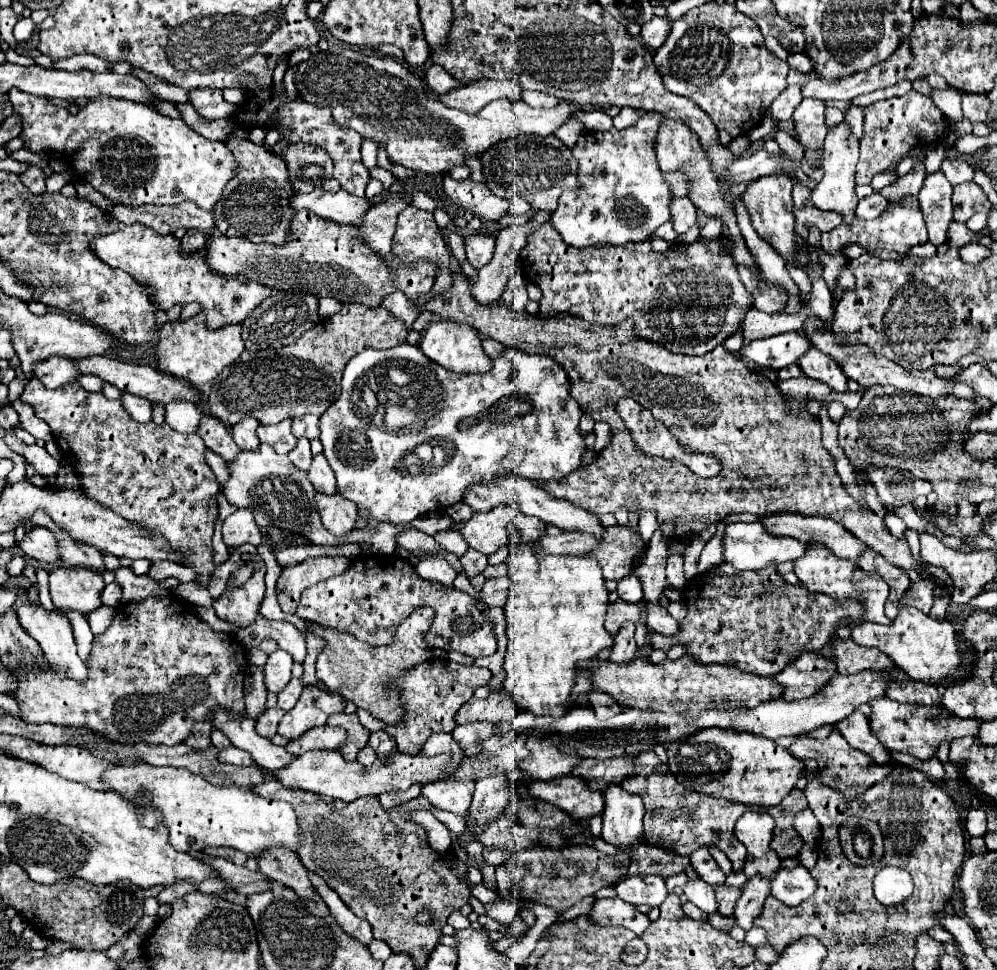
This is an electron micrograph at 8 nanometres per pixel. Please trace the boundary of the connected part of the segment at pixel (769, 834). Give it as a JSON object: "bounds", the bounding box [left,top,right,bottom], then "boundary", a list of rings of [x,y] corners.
{"bounds":[735,812,781,880],"boundary":[[[745,812],[735,824],[735,838],[747,846],[747,862],[745,876],[767,876],[767,880],[775,878],[775,872],[781,870],[779,856],[771,850],[769,842],[773,840],[775,820],[769,814],[761,812]]]}

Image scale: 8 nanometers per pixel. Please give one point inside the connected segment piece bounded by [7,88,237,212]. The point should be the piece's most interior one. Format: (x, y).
(133, 155)

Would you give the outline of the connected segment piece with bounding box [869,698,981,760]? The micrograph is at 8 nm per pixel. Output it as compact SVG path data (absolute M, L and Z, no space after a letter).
M889 698L871 700L871 708L873 708L873 714L871 714L869 722L871 722L871 730L879 738L879 742L885 744L885 748L889 752L905 752L905 754L911 754L921 760L935 756L935 750L941 740L951 742L955 738L975 736L979 724L981 724L981 720L967 720L967 718L951 716L947 712L947 708L943 708L943 706L937 706L937 708L919 706L919 704L911 706L911 704L899 704Z

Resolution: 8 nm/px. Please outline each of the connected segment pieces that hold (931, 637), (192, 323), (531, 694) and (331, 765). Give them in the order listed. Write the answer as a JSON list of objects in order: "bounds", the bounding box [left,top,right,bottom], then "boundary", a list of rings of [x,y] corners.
[{"bounds":[851,606,965,684],"boundary":[[[911,606],[899,610],[899,616],[895,618],[893,626],[857,624],[855,628],[851,628],[851,640],[867,648],[879,648],[913,680],[923,680],[927,684],[945,682],[949,676],[955,676],[955,672],[959,672],[959,668],[963,668],[965,664],[955,626],[947,620],[931,618]]]},{"bounds":[155,314,245,396],"boundary":[[[197,314],[185,322],[167,322],[157,330],[155,364],[161,372],[171,374],[175,378],[187,380],[195,386],[203,396],[207,396],[213,388],[215,376],[227,366],[233,364],[241,352],[245,350],[241,340],[241,326],[225,326],[219,330],[207,330],[203,324],[203,316]]]},{"bounds":[503,528,613,718],"boundary":[[[513,528],[511,530],[511,542],[509,542],[509,558],[507,558],[507,564],[509,564],[509,578],[511,578],[511,586],[509,586],[509,594],[507,594],[507,600],[504,606],[505,621],[506,621],[506,636],[509,638],[509,648],[506,650],[503,668],[507,672],[505,676],[505,694],[511,696],[517,704],[517,708],[521,712],[531,712],[533,716],[551,716],[551,718],[561,718],[565,716],[573,706],[573,700],[571,700],[571,690],[575,686],[575,678],[577,678],[577,668],[581,662],[589,662],[593,660],[601,650],[605,648],[611,648],[613,646],[613,638],[611,634],[605,630],[603,626],[603,620],[605,620],[605,610],[607,610],[607,604],[609,604],[609,598],[607,598],[607,588],[603,586],[603,574],[601,574],[601,568],[597,564],[595,558],[591,556],[583,556],[583,558],[577,558],[577,556],[549,556],[549,558],[535,558],[535,554],[531,552],[531,540],[525,540],[521,534],[517,534]]]},{"bounds":[271,750,449,802],"boundary":[[[311,750],[303,756],[297,756],[287,764],[287,768],[279,768],[271,772],[275,780],[279,780],[285,788],[299,788],[309,790],[321,796],[339,798],[343,802],[353,802],[361,796],[379,796],[383,792],[397,792],[407,790],[411,784],[427,784],[437,780],[447,780],[449,776],[443,774],[443,764],[447,762],[447,756],[427,758],[421,752],[415,756],[395,752],[393,764],[387,760],[377,760],[371,768],[363,768],[357,762],[347,762],[337,750]]]}]

